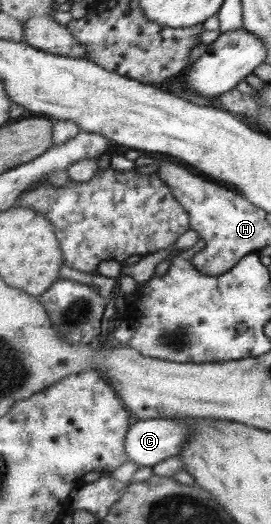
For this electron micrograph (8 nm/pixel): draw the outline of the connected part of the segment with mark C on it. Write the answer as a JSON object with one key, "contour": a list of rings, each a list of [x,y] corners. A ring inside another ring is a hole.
{"contour":[[[170,418],[136,419],[134,426],[127,430],[127,461],[133,461],[138,468],[152,468],[168,457],[178,456],[190,433],[189,425]]]}

